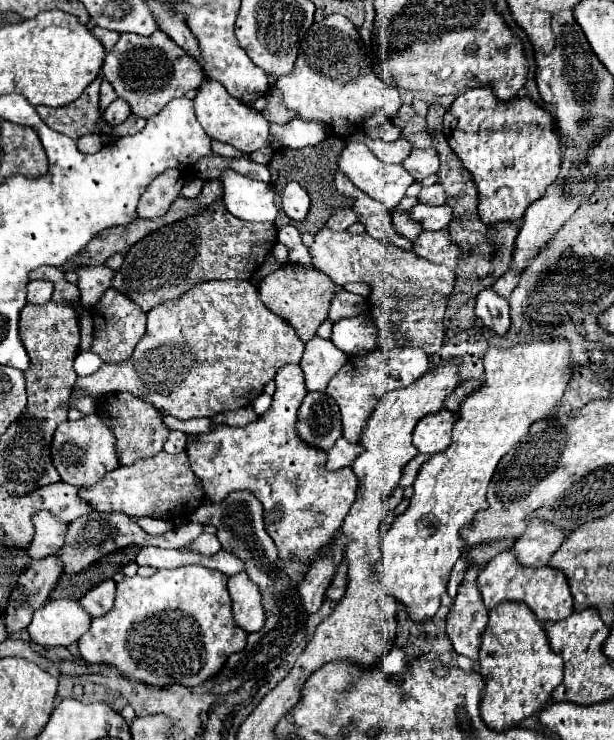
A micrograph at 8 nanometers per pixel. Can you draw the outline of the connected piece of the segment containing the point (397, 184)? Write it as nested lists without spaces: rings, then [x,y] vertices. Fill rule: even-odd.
[[[347,143],[347,147],[341,153],[339,169],[351,179],[355,187],[359,187],[365,195],[385,205],[387,211],[394,209],[406,194],[407,187],[413,183],[413,177],[401,167],[401,165],[389,165],[383,163],[365,143]]]

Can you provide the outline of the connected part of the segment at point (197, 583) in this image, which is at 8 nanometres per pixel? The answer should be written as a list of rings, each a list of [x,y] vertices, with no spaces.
[[[187,565],[179,569],[157,571],[151,577],[125,577],[117,583],[115,605],[103,617],[93,619],[91,629],[77,641],[79,655],[87,663],[111,663],[125,677],[133,677],[151,687],[165,685],[185,685],[193,687],[209,679],[229,653],[241,651],[245,647],[247,633],[233,625],[231,599],[227,593],[227,575],[199,565]]]

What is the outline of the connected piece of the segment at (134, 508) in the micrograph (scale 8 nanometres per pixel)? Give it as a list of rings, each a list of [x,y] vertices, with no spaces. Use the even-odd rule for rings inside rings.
[[[165,451],[135,461],[131,467],[117,467],[109,471],[99,483],[79,487],[79,497],[93,507],[93,511],[121,511],[133,519],[155,517],[173,521],[191,507],[195,511],[203,499],[201,479],[193,473],[187,453],[169,455]]]

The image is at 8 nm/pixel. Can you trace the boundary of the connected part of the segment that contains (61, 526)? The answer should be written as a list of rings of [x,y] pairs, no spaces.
[[[39,511],[33,515],[35,535],[31,541],[31,557],[53,555],[65,545],[67,523],[57,521],[57,517],[49,511]]]

